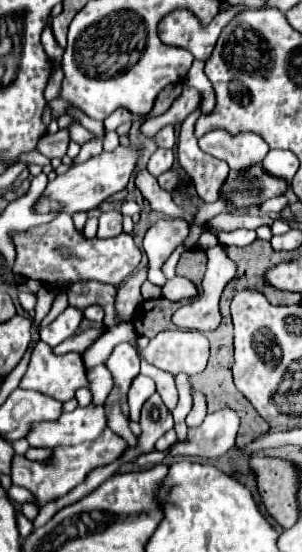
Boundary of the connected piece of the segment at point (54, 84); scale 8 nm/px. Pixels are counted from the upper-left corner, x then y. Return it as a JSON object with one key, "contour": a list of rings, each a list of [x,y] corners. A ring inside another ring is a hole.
{"contour":[[[55,68],[55,70],[51,72],[51,78],[49,78],[47,88],[45,88],[45,100],[47,100],[47,102],[53,100],[53,98],[57,98],[57,92],[59,92],[61,80],[63,80],[63,72],[61,72],[61,68]]]}

